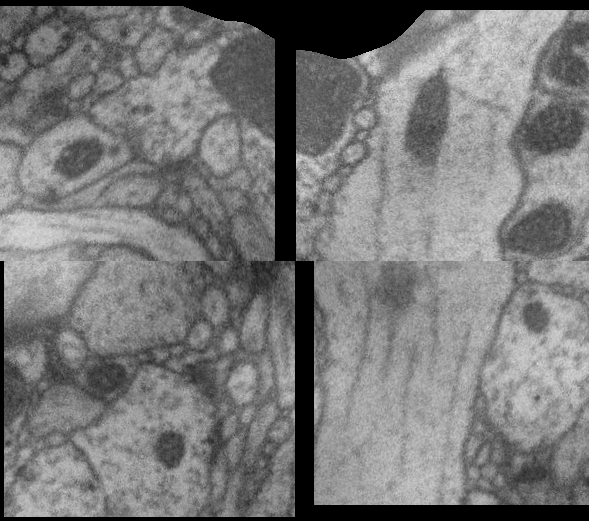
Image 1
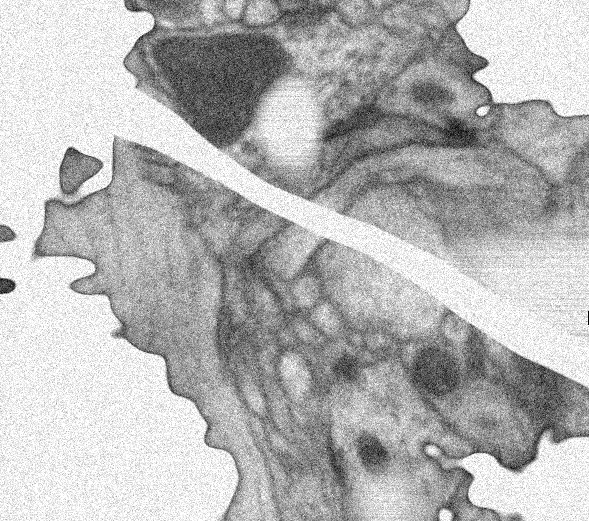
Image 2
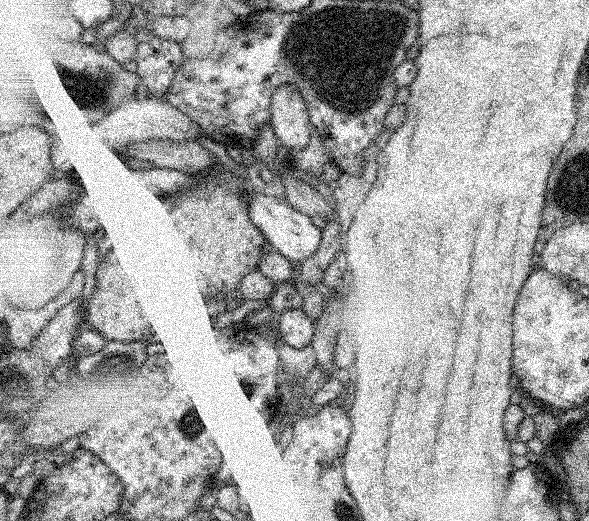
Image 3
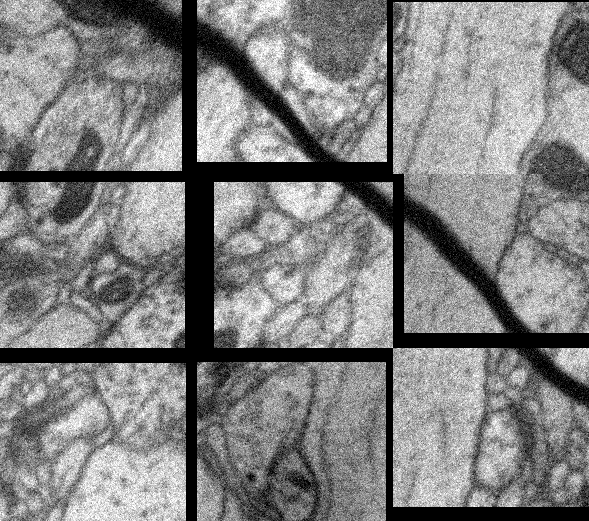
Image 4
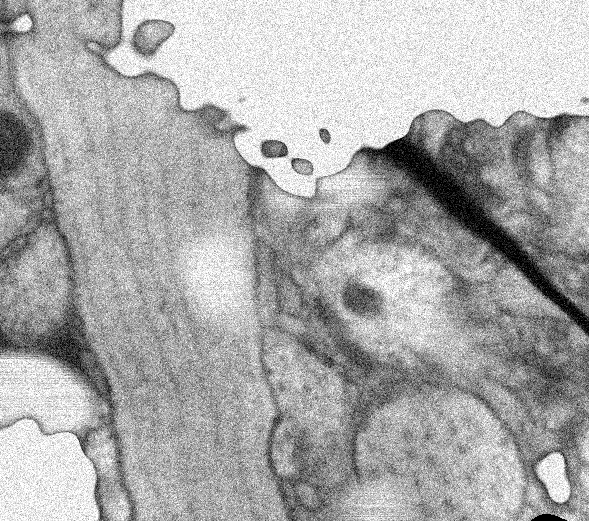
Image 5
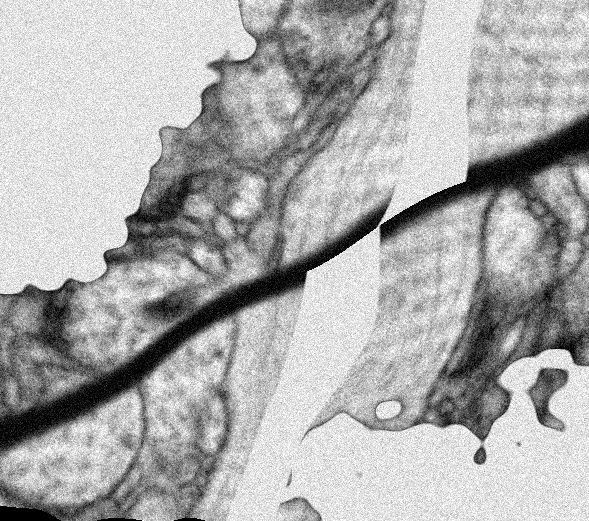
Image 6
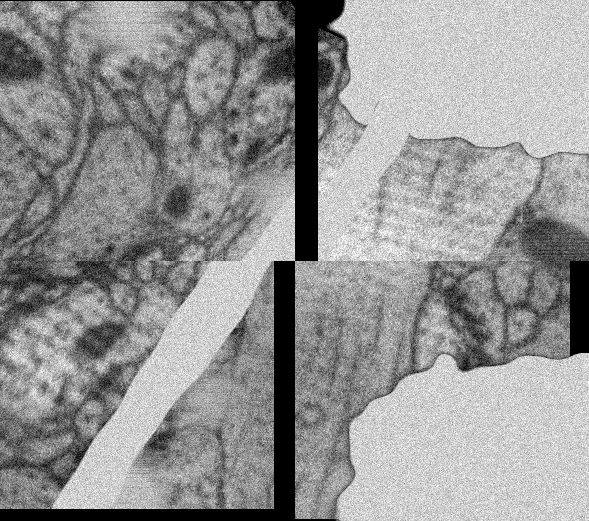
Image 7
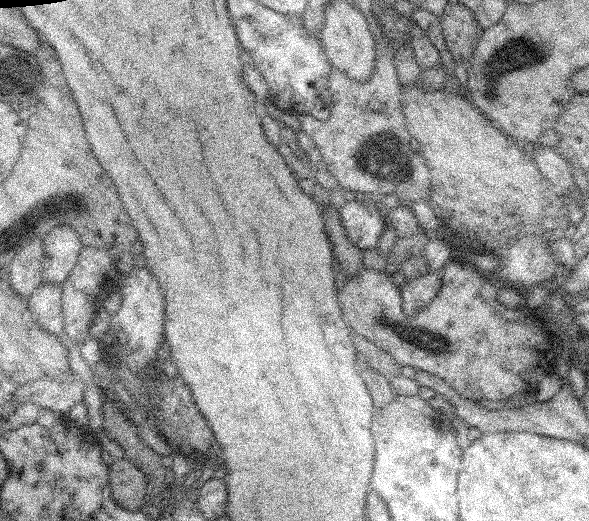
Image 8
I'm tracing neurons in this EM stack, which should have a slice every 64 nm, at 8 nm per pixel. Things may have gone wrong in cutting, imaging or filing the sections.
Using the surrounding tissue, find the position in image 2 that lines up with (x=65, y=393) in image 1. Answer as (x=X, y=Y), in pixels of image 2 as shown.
(x=472, y=388)

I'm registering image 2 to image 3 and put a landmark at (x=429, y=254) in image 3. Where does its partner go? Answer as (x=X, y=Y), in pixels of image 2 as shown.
(x=143, y=307)

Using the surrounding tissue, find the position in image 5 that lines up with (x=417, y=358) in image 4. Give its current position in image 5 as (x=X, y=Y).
(x=180, y=371)

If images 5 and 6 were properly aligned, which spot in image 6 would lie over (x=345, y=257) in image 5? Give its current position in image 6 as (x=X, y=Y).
(x=185, y=279)

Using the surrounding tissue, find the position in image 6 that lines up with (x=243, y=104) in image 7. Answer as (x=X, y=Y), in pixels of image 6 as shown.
(x=310, y=20)

